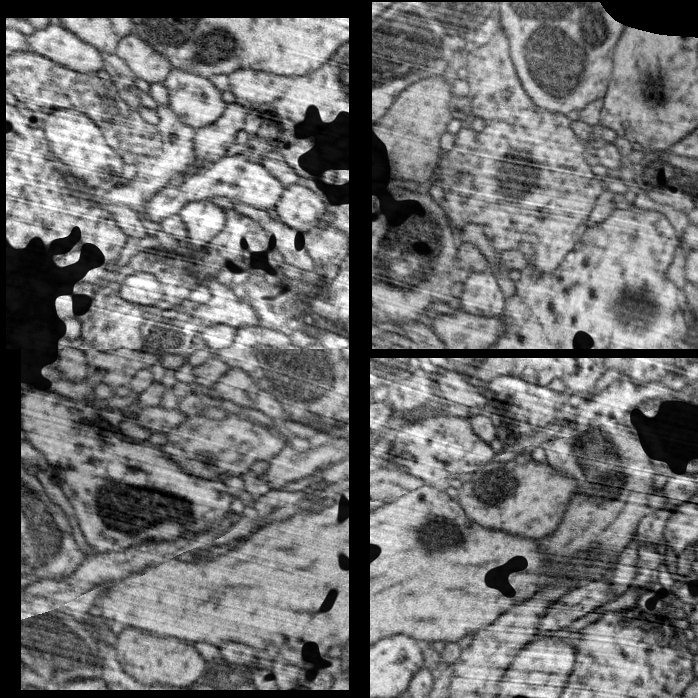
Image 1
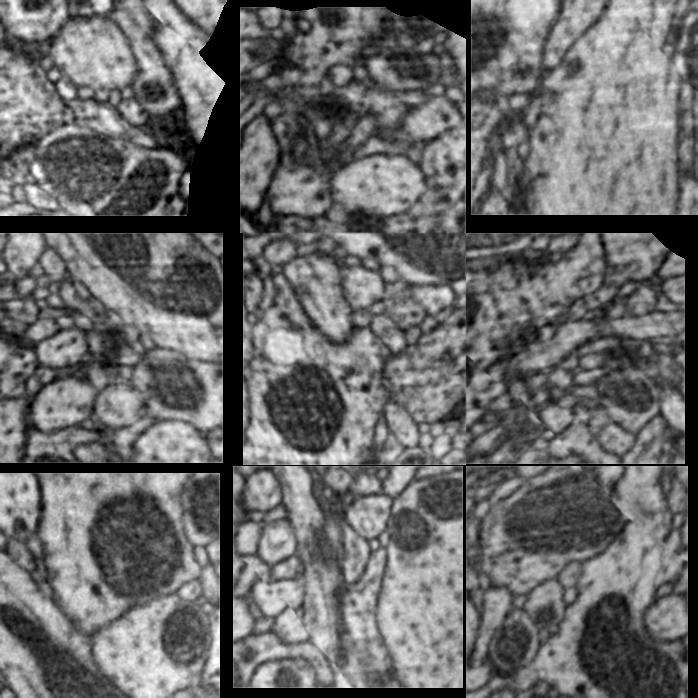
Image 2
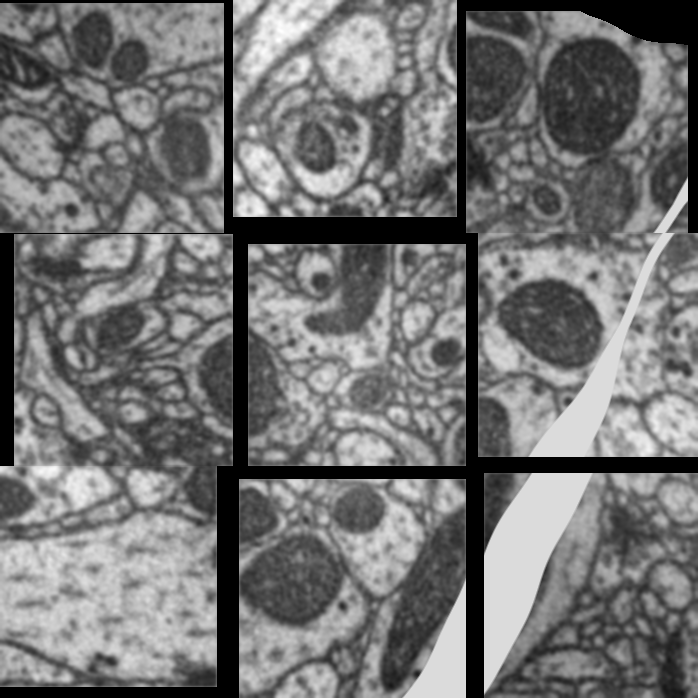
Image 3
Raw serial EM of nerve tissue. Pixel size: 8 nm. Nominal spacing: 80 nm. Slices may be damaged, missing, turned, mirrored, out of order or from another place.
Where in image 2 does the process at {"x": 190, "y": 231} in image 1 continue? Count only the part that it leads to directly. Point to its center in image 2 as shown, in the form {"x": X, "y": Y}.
{"x": 263, "y": 490}

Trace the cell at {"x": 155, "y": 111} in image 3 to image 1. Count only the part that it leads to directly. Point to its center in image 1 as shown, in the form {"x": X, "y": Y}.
{"x": 198, "y": 103}

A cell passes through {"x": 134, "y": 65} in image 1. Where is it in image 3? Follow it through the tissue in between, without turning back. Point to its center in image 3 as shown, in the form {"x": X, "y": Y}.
{"x": 52, "y": 48}

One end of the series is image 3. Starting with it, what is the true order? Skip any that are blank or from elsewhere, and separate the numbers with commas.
3, 2, 1

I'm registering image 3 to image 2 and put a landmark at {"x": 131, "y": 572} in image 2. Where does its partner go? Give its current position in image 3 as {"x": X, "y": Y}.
{"x": 325, "y": 572}

